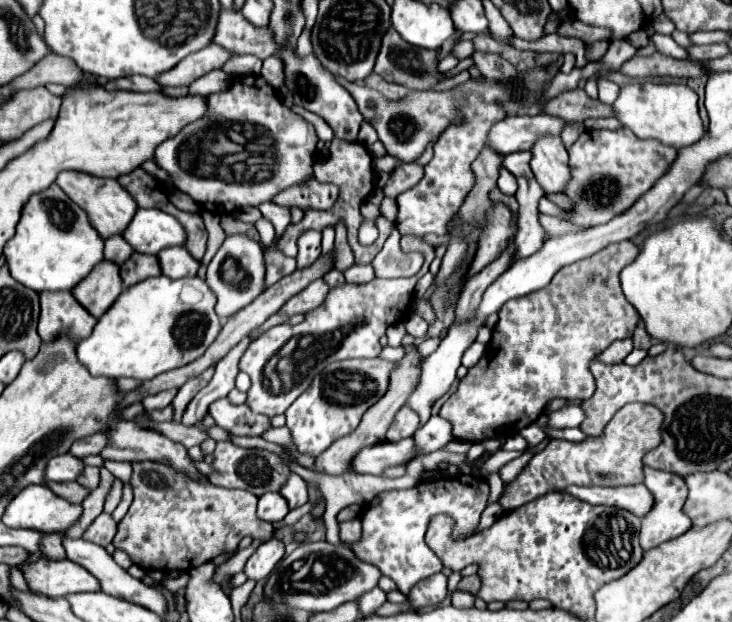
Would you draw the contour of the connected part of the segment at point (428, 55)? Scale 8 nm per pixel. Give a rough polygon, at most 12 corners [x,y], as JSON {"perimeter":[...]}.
{"perimeter":[[384,34],[374,72],[410,90],[440,82],[436,50]]}

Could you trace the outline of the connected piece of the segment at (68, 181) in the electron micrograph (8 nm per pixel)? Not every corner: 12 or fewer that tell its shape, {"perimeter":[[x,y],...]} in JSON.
{"perimeter":[[60,172],[56,184],[102,238],[122,234],[138,204],[116,178]]}

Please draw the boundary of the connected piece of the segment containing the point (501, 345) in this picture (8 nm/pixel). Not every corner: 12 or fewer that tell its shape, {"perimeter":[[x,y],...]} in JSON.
{"perimeter":[[632,240],[504,304],[440,408],[456,440],[506,438],[632,338]]}

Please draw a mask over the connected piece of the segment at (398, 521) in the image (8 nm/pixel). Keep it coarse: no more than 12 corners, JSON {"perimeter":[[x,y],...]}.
{"perimeter":[[438,476],[378,494],[356,556],[408,592],[442,572],[432,516],[478,532],[488,482]]}

